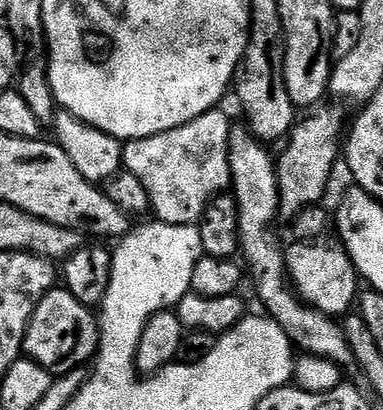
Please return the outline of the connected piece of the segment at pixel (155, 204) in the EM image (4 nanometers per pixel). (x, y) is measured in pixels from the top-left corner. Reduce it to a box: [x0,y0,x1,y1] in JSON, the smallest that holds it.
[123,110,233,225]

